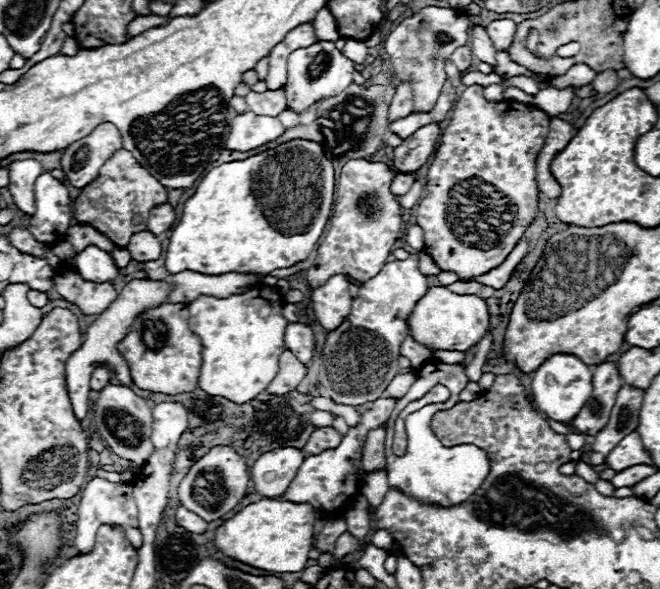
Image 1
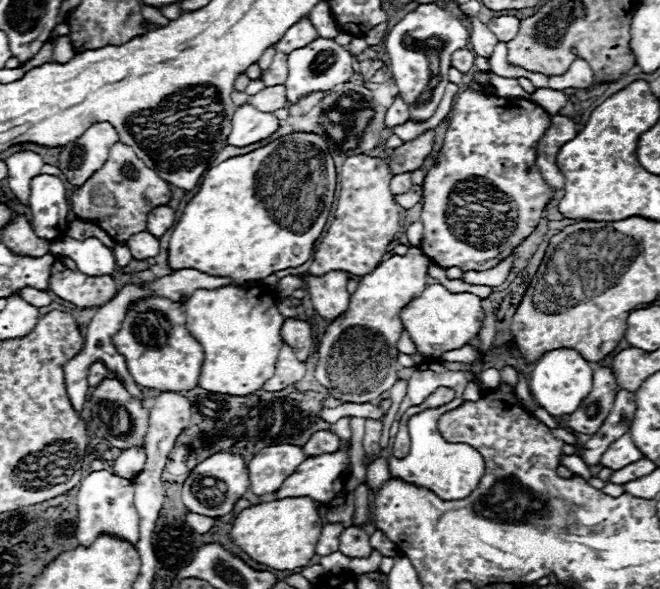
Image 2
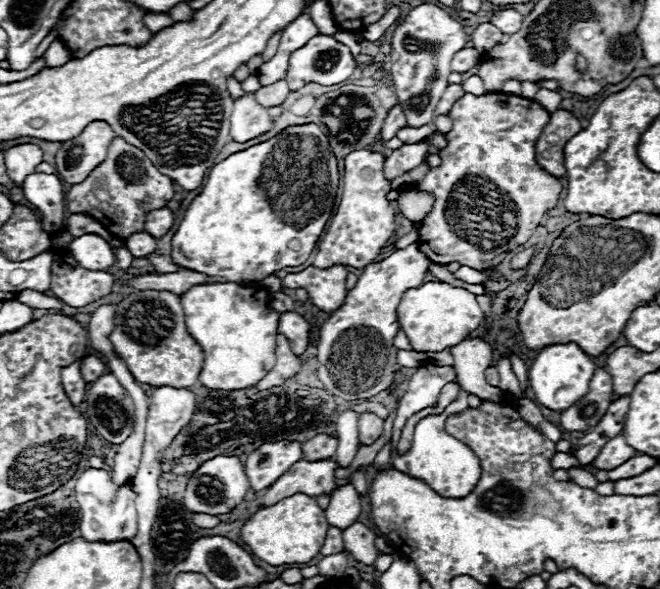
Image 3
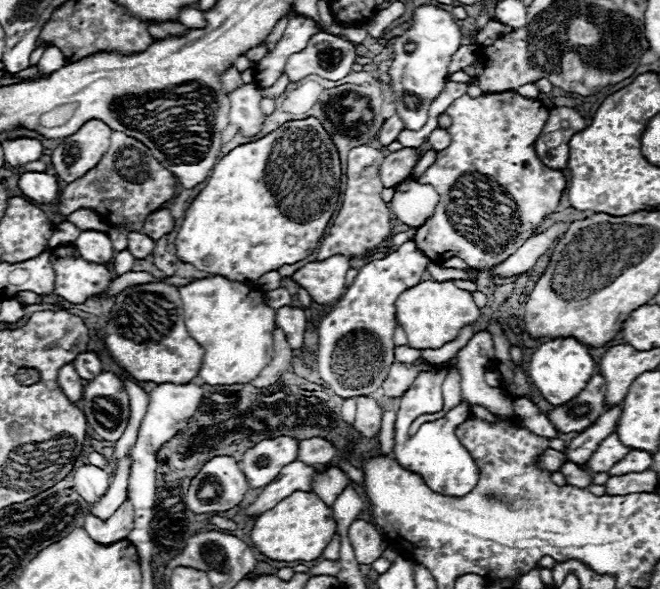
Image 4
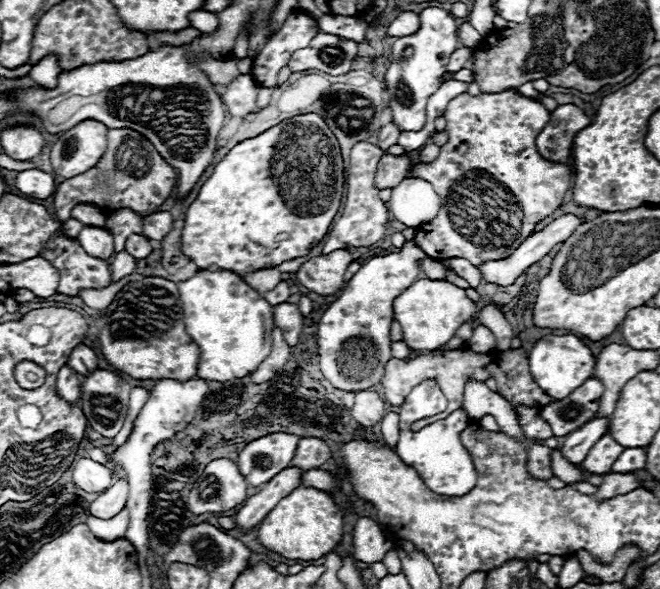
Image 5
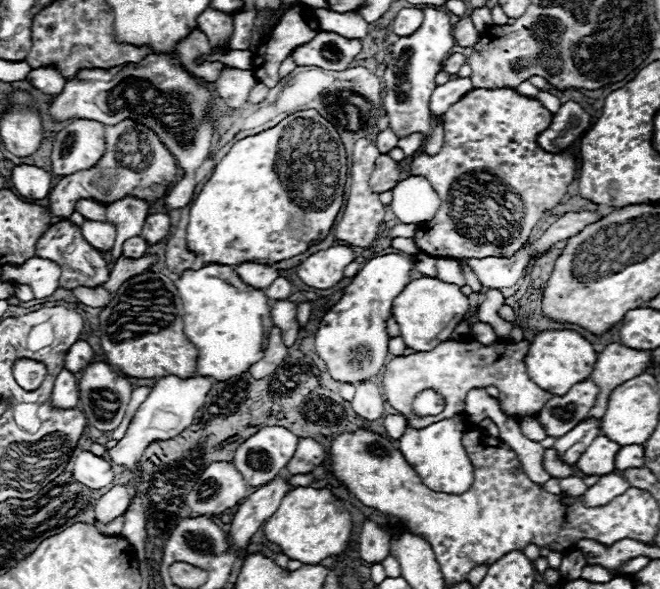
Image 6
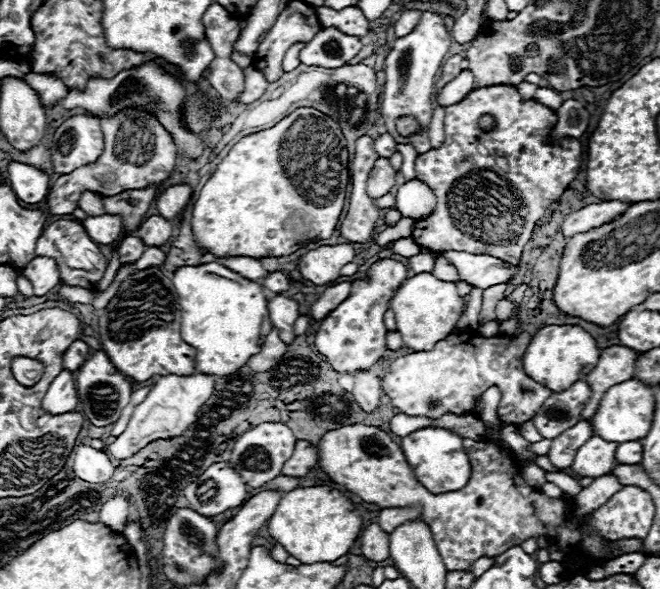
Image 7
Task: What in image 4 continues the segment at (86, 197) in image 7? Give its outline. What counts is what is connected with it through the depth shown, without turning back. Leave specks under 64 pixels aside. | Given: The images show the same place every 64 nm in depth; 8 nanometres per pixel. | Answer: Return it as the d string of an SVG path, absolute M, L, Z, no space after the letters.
M80 208L78 212L72 212L68 216L70 222L74 222L80 230L98 230L98 232L106 232L110 230L110 226L96 214L96 212L90 212L90 208Z

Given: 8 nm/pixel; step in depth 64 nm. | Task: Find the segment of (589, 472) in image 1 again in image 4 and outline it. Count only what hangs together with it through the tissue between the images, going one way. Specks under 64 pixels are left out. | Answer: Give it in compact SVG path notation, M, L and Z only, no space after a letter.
M548 448L546 452L542 452L542 454L538 456L538 460L536 460L538 468L548 470L550 474L552 474L552 472L556 472L564 462L566 462L564 452L558 452L558 450L552 450L552 448Z

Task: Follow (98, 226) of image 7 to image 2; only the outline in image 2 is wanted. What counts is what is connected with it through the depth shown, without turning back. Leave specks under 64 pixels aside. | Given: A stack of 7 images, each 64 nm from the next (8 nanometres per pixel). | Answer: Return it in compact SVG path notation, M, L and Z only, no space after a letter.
M62 236L62 240L50 242L50 254L68 256L76 262L78 270L88 276L112 276L116 270L116 260L110 248L106 248L100 240L70 240Z

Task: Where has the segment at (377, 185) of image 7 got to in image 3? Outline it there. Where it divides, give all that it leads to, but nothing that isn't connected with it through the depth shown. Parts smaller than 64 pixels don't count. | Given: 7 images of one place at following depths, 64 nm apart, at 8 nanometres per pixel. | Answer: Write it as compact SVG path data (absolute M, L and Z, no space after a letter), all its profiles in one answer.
M422 140L418 144L404 144L402 148L394 150L386 160L384 160L384 176L386 180L394 180L410 170L414 170L418 164L424 162L428 156L428 142Z

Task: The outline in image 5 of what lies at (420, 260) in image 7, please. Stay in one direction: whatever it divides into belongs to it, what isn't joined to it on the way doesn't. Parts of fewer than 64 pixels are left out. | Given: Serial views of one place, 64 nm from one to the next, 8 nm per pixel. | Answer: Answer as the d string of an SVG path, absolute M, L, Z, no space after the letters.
M424 256L424 258L422 258L420 270L422 270L426 276L430 276L432 280L442 280L442 278L446 276L446 270L444 270L442 262L438 262L438 260L430 258L430 256Z

